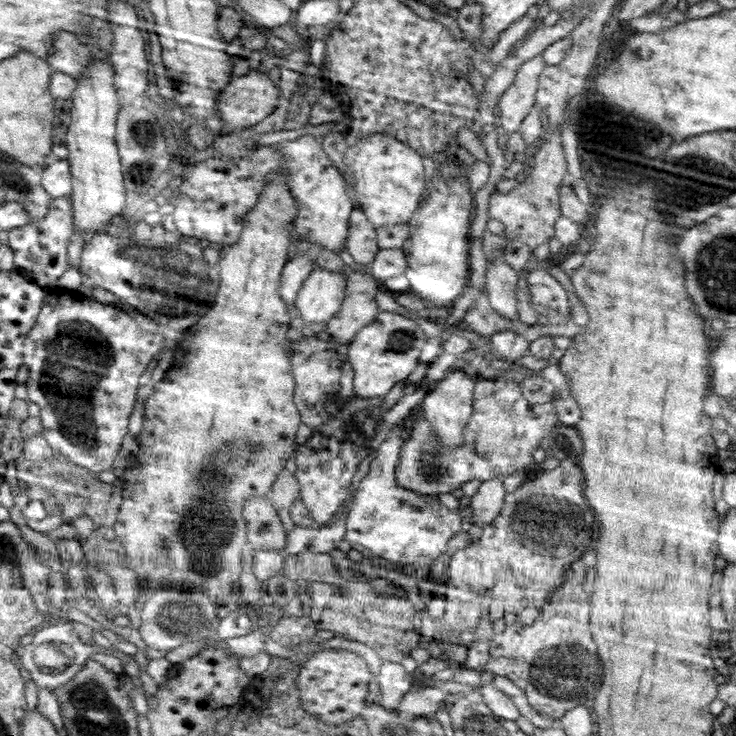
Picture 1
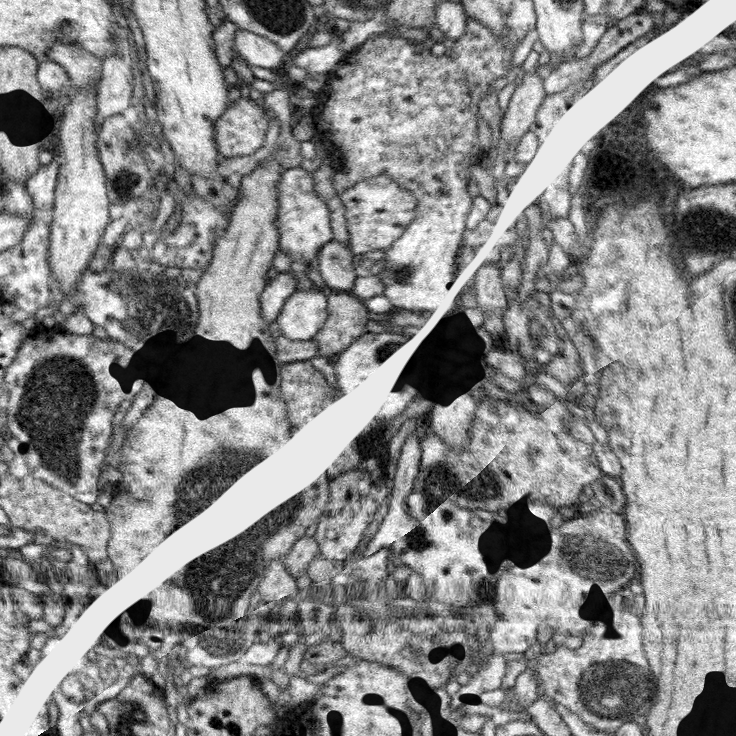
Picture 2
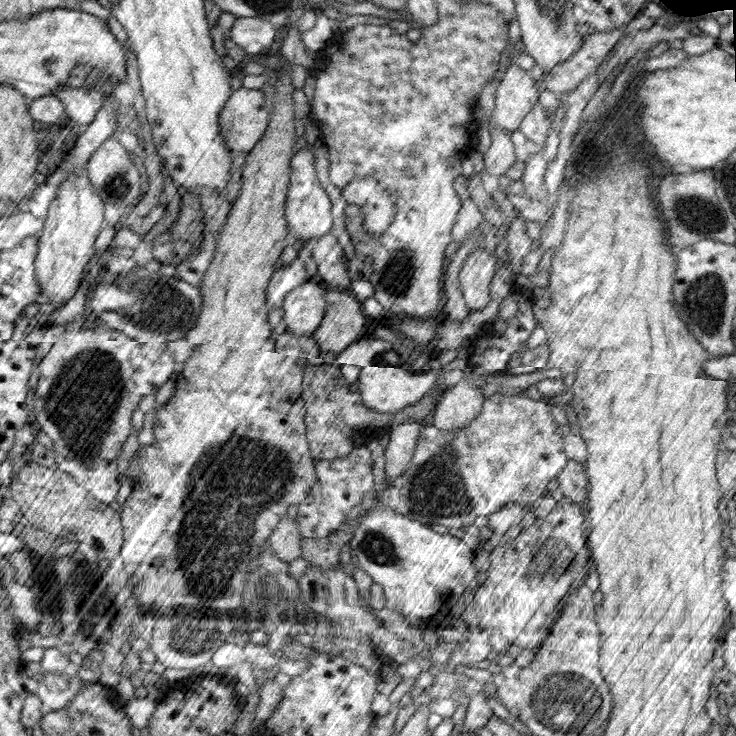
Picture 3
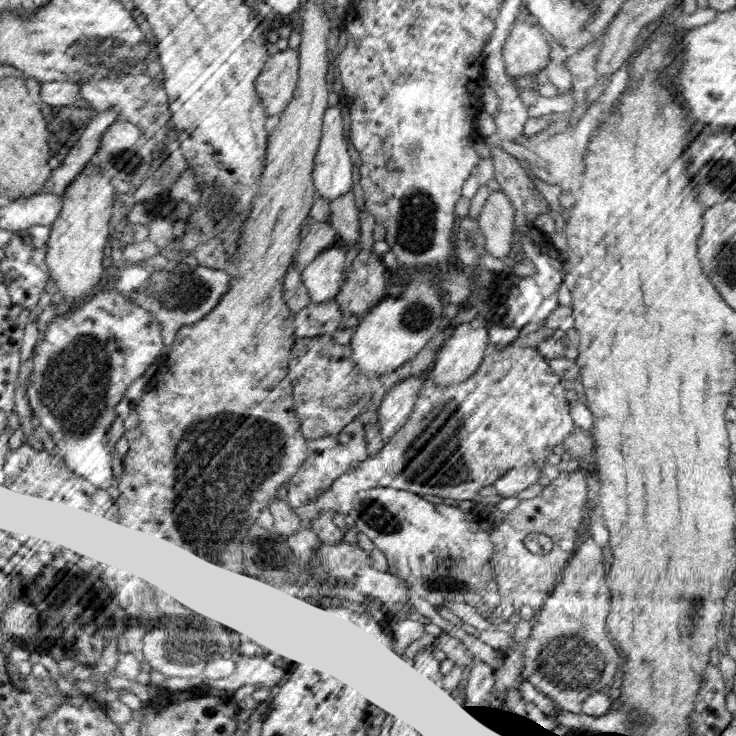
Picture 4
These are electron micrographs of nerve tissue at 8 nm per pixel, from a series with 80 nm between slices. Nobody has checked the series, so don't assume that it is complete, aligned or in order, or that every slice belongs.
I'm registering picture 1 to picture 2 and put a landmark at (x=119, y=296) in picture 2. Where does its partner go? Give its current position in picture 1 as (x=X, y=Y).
(x=138, y=266)

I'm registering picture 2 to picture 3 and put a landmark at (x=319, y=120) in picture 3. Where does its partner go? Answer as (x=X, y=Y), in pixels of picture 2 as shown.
(x=329, y=135)

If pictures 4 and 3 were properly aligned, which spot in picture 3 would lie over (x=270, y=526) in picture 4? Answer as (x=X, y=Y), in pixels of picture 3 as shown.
(x=271, y=557)

